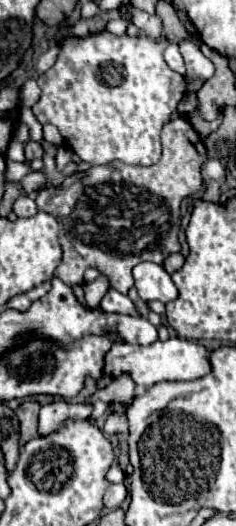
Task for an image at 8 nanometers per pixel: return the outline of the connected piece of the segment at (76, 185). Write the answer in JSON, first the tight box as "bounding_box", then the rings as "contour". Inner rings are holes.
{"bounding_box":[37,117,207,295],"contour":[[[175,117],[171,123],[167,123],[161,131],[163,155],[157,165],[153,167],[133,167],[125,165],[121,161],[113,161],[109,165],[91,167],[87,173],[77,173],[67,177],[67,181],[61,185],[61,189],[41,189],[37,193],[37,209],[51,213],[55,219],[59,219],[61,225],[61,247],[63,247],[63,261],[55,269],[55,277],[59,277],[67,285],[83,283],[83,273],[87,267],[99,269],[103,275],[109,277],[113,289],[127,295],[127,291],[133,287],[133,267],[143,261],[151,263],[163,263],[171,253],[181,251],[179,243],[179,227],[181,227],[181,203],[189,197],[193,197],[201,185],[201,165],[207,159],[205,145],[201,137],[191,127],[189,119]]]}

